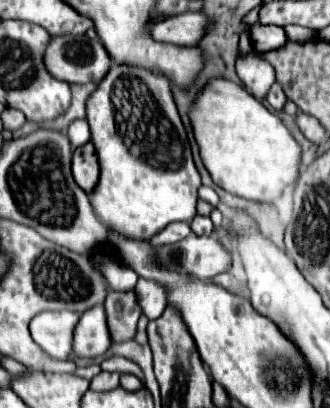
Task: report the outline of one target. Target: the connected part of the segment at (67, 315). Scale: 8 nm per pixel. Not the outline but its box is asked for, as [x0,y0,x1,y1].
[31,312,79,360]

